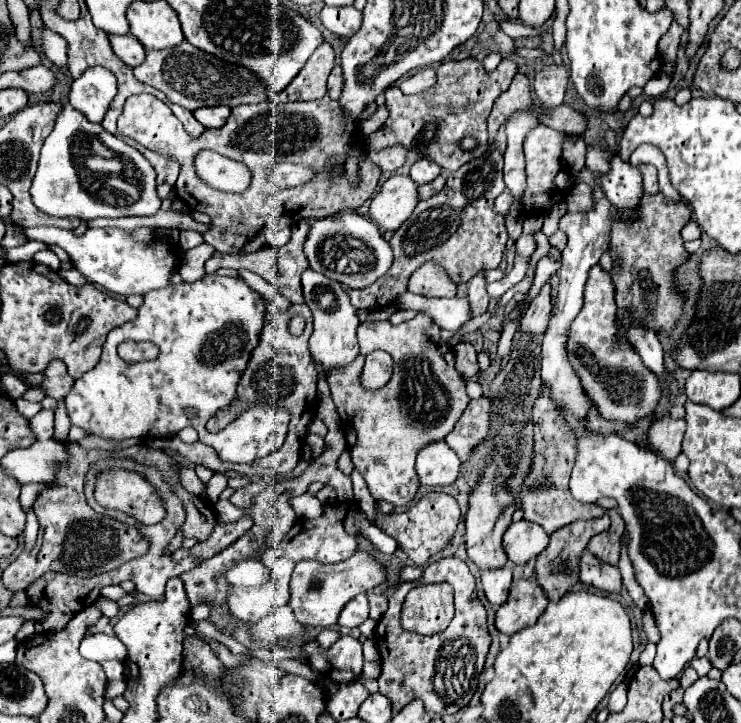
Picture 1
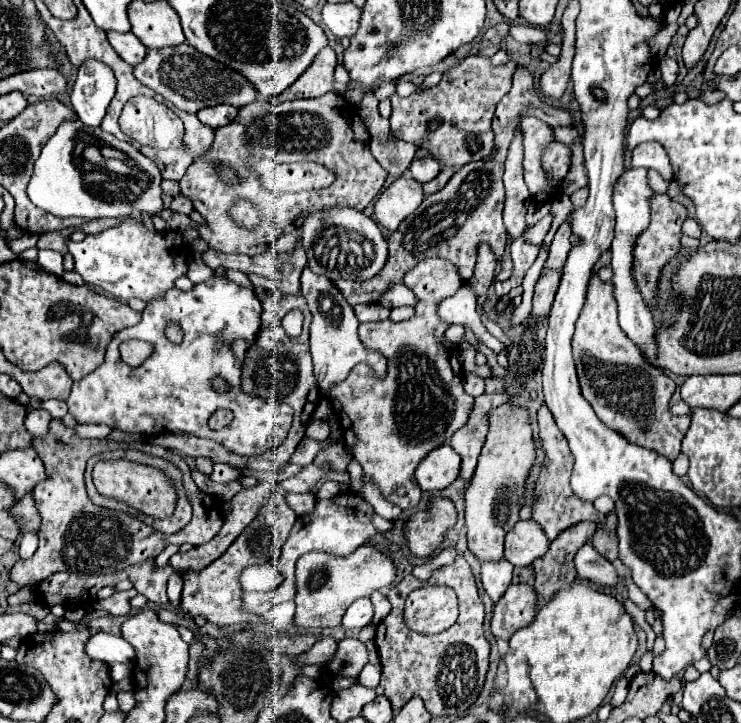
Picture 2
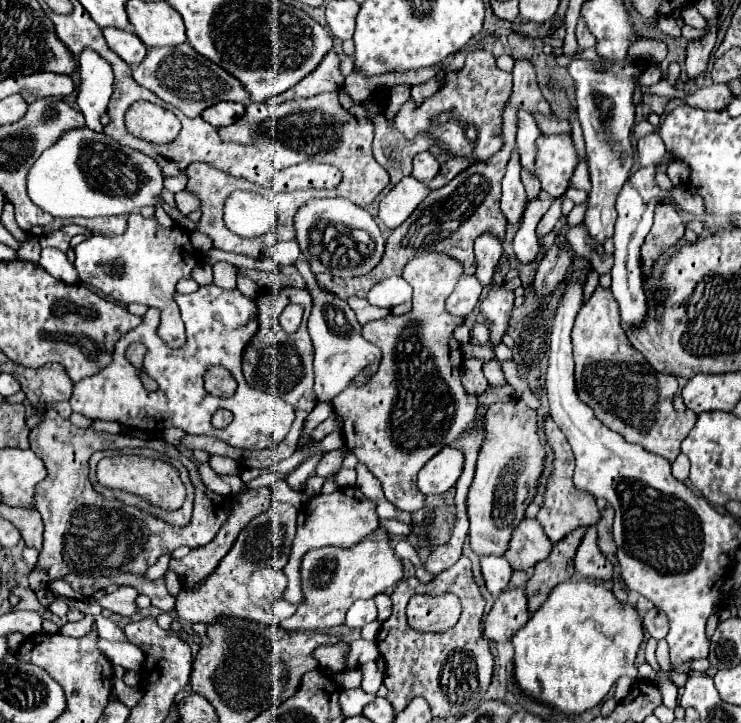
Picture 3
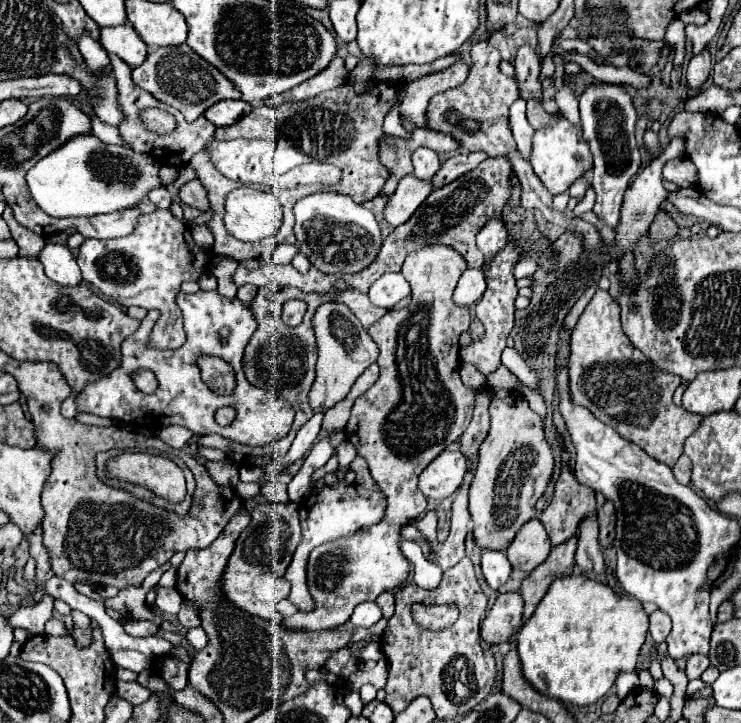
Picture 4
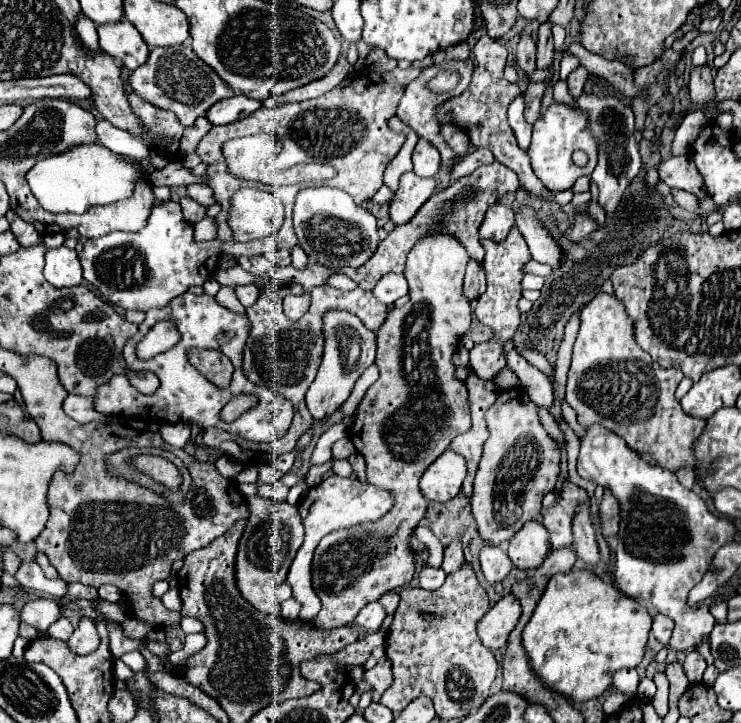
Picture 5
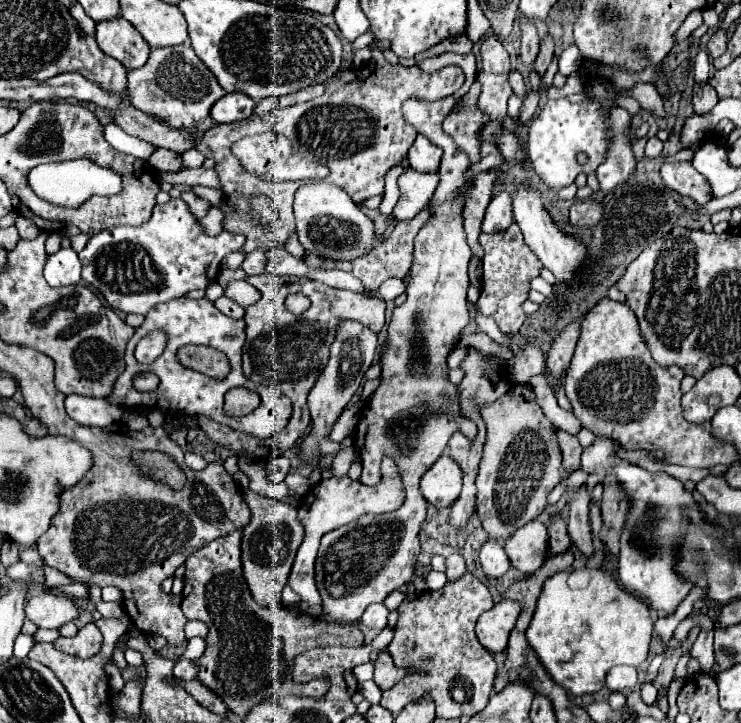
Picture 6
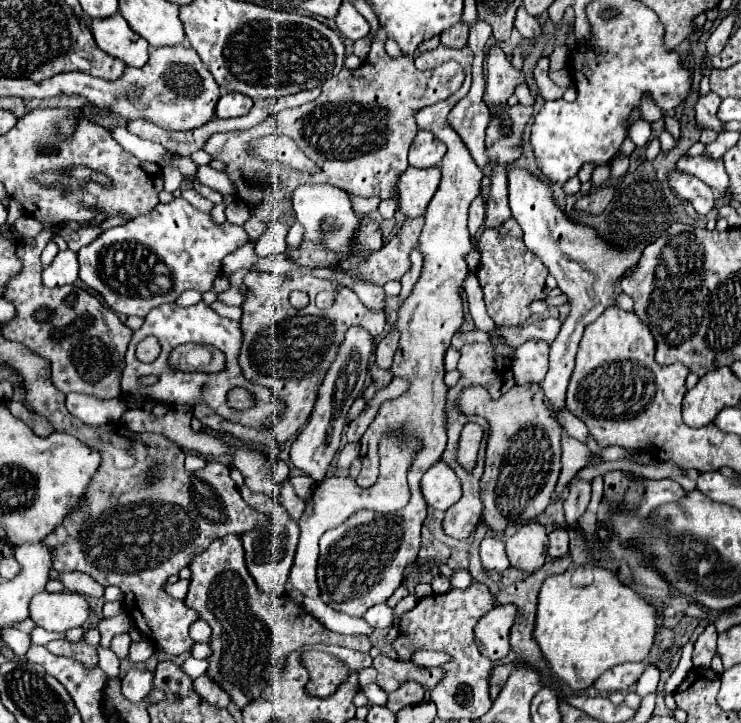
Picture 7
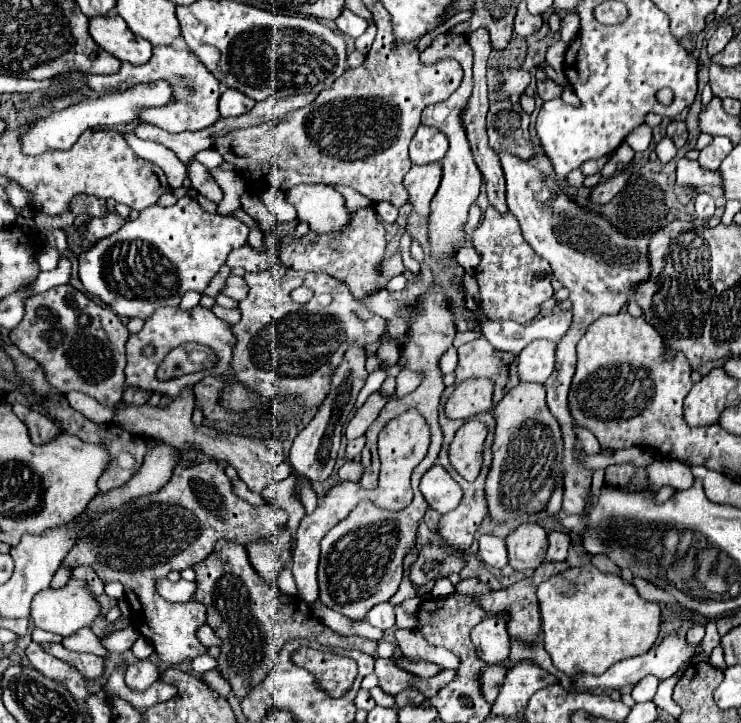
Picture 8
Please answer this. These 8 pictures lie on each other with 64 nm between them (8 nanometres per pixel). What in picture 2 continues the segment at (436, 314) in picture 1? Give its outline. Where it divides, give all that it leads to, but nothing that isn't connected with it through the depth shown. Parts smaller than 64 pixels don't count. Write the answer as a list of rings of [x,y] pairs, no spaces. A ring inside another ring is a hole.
[[[392,284],[390,290],[384,292],[378,302],[388,308],[396,308],[396,306],[414,306],[416,298],[412,290],[408,290],[404,284]],[[460,288],[452,298],[446,298],[438,304],[438,316],[448,324],[448,326],[454,326],[454,324],[462,324],[462,326],[468,326],[472,328],[472,332],[476,334],[478,340],[482,340],[488,348],[492,348],[494,352],[500,352],[504,350],[504,344],[498,342],[492,334],[486,332],[484,324],[482,324],[482,318],[476,314],[476,296],[472,290],[468,288]]]

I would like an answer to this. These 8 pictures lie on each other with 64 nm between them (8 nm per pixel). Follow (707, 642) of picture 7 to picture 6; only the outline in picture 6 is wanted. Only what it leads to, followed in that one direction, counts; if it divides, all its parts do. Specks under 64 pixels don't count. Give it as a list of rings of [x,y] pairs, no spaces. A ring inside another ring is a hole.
[[[702,630],[692,646],[692,656],[700,660],[700,666],[704,672],[708,672],[714,664],[714,652],[712,652],[712,638],[714,638],[714,632],[712,630]]]

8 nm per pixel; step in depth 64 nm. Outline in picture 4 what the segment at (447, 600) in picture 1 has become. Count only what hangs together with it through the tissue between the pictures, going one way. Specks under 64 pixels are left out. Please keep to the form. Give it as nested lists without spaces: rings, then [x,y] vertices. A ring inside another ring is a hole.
[[[414,604],[412,618],[418,626],[428,630],[444,630],[456,622],[458,608],[456,604]]]

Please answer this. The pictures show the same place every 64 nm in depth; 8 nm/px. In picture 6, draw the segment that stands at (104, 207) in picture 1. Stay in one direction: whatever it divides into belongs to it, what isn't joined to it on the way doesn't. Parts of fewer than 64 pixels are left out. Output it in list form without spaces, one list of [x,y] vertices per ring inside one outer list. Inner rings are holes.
[[[74,158],[64,162],[52,162],[52,164],[40,164],[30,170],[28,174],[30,188],[42,198],[48,200],[48,204],[54,206],[68,206],[68,208],[80,208],[90,196],[116,196],[122,192],[122,180],[120,174],[114,172],[110,166],[100,166],[92,158]]]

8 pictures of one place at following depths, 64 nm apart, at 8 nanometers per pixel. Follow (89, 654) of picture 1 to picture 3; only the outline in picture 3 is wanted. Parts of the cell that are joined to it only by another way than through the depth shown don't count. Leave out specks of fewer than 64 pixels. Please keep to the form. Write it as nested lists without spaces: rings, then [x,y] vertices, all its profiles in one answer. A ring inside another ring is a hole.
[[[98,638],[98,648],[100,648],[100,654],[106,656],[116,666],[122,666],[126,670],[136,670],[136,672],[142,668],[142,662],[144,662],[142,650],[130,642],[110,642],[104,638]]]

